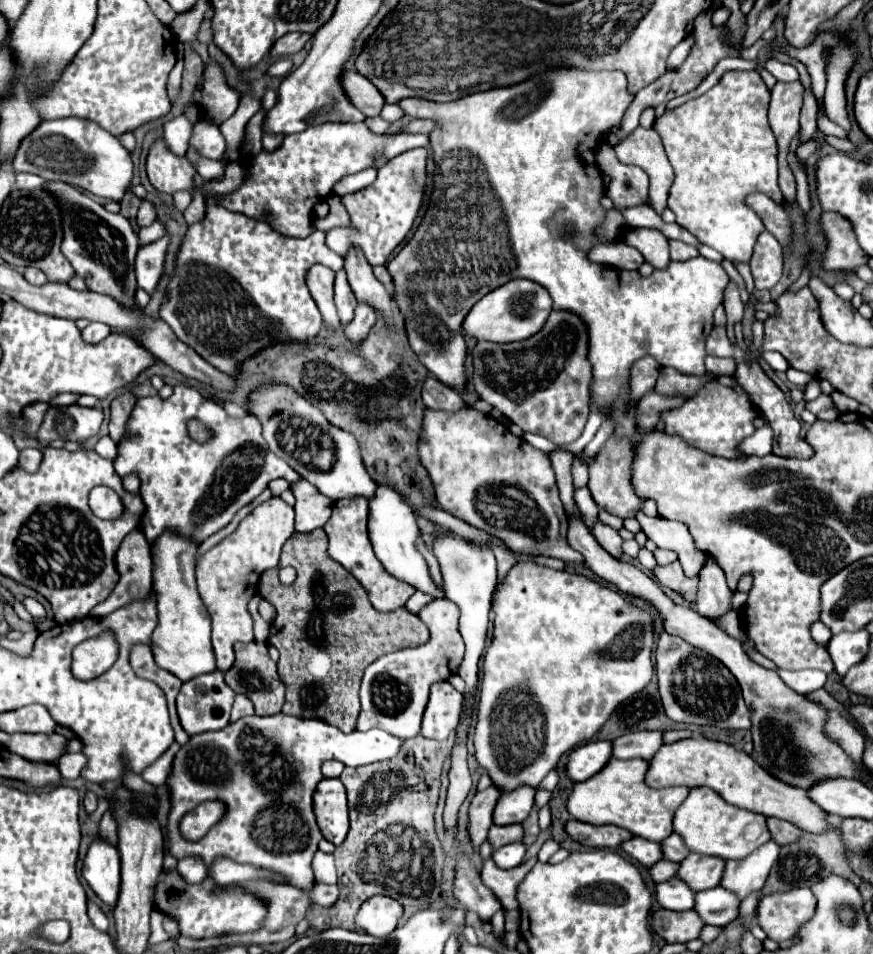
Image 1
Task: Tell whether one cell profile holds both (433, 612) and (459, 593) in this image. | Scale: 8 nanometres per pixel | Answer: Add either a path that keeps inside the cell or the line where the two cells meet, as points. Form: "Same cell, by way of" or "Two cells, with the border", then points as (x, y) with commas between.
Two cells, with the border (445, 598), (451, 599), (460, 608), (459, 630), (462, 634), (466, 646), (464, 660), (463, 663), (460, 665), (457, 676)

